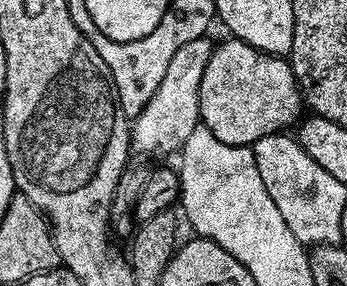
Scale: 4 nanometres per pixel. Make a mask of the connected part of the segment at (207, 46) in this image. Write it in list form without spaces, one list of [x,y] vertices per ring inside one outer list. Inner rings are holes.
[[[208,36],[194,38],[194,42],[186,42],[178,54],[174,54],[170,67],[162,77],[162,86],[154,90],[154,98],[146,102],[146,106],[138,113],[130,124],[130,148],[133,153],[145,152],[148,156],[168,156],[179,153],[184,147],[186,138],[194,134],[194,130],[201,123],[200,118],[200,83],[202,74],[206,74],[206,62],[210,62],[210,54],[214,47],[213,41]]]

